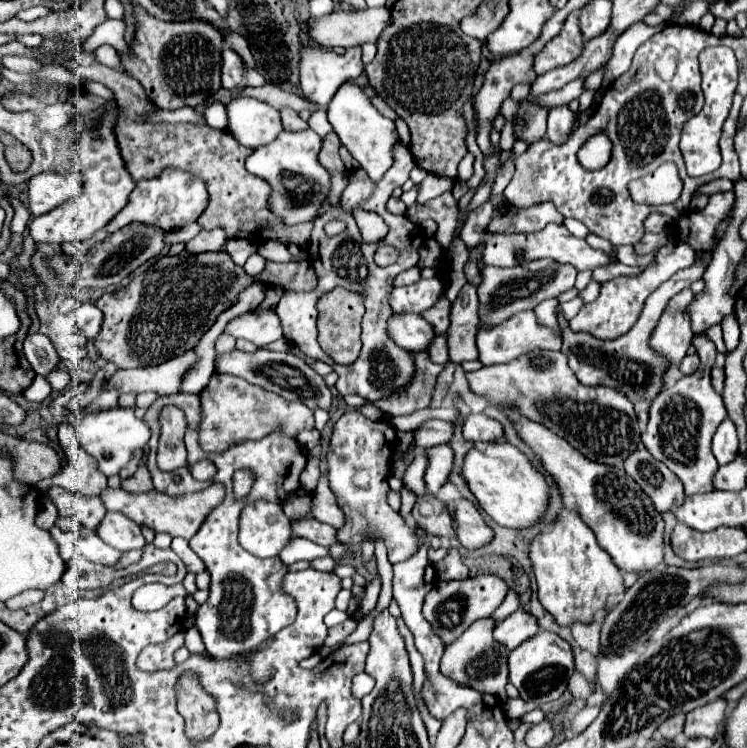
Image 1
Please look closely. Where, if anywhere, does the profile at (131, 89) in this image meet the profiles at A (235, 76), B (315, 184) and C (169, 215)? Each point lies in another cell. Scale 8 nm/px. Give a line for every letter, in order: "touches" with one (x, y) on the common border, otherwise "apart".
A: apart
B: touches (278, 214)
C: touches (189, 174)

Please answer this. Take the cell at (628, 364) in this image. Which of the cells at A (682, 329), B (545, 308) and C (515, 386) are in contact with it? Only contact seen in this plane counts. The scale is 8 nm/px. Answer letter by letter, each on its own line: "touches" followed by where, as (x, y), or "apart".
A: touches (656, 326)
B: touches (562, 330)
C: touches (594, 385)

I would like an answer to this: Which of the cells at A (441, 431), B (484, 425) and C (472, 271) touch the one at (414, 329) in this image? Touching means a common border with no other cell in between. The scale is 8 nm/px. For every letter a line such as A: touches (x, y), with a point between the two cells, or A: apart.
A: apart
B: apart
C: apart

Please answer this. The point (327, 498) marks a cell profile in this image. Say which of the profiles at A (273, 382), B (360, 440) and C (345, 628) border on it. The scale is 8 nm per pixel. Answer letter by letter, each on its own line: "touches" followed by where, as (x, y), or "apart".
A: apart
B: touches (335, 501)
C: apart

